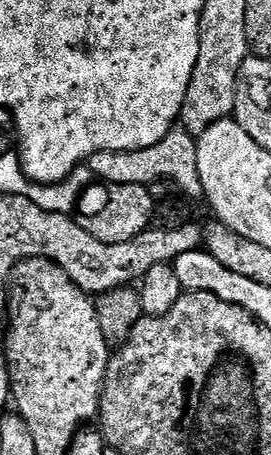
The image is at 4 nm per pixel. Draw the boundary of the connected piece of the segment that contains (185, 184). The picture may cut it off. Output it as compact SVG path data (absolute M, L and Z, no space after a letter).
M173 130L166 134L166 138L162 138L162 142L154 142L154 146L146 146L146 150L134 150L133 152L96 152L86 162L86 168L96 175L97 181L106 184L121 184L122 186L130 186L131 184L142 184L151 186L159 180L169 180L176 184L177 189L185 197L197 198L203 197L202 178L198 178L198 154L196 153L196 140L194 137L183 130Z

